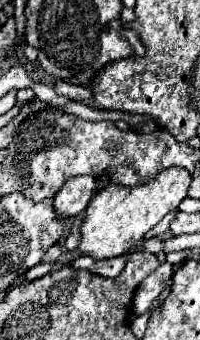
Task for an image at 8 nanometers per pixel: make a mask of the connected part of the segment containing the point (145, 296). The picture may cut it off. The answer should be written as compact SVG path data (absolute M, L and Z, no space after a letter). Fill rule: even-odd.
M167 262L161 264L151 276L147 276L139 284L135 298L133 298L133 312L135 314L151 310L151 302L155 302L159 298L159 294L163 292L165 280L171 280L171 266L167 266Z

